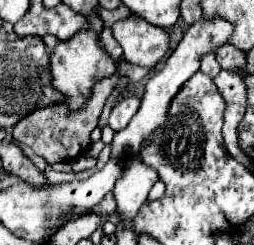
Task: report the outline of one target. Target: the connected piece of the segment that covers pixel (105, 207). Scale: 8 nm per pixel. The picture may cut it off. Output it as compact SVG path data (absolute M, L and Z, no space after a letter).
M107 193L107 197L103 197L103 201L101 201L99 205L95 205L95 207L91 209L91 213L109 215L109 213L113 213L113 209L115 209L115 201L113 201L113 195L111 195L111 193Z

